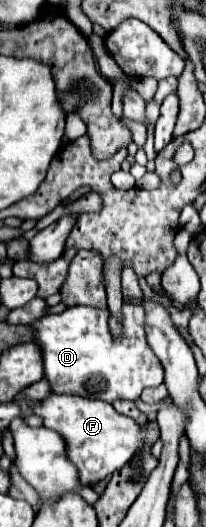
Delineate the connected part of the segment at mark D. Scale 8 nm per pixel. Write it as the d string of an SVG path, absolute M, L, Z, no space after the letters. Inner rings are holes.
M141 304L123 306L123 340L113 342L107 328L109 310L89 306L73 306L61 314L47 314L31 324L43 354L45 378L51 384L51 394L81 394L113 402L115 398L137 400L149 386L163 382L163 368L145 338L145 312Z

